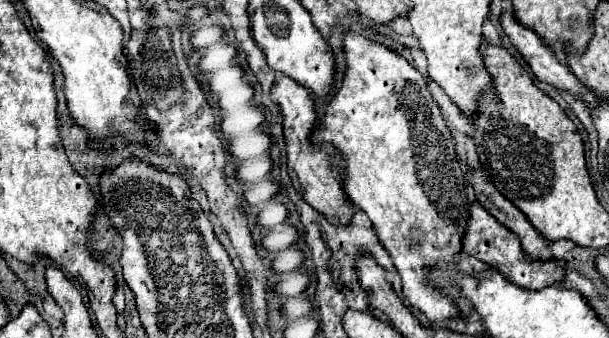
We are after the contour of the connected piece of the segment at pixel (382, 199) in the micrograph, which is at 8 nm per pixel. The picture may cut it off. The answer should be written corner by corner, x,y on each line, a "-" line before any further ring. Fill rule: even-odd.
344,30
344,54
346,72
342,86
334,92
326,104
326,110
318,116
318,124
314,126
310,140
312,144
332,144
346,162
342,178
344,192
368,214
372,228
402,276
404,296
408,302
418,306
418,310
424,312
430,322
456,316
458,308
436,288
432,288
422,272
424,266
432,266
440,258
446,262
454,262
458,258
460,238
468,220
470,204
462,184
462,166
454,156
454,144
450,142
448,126
444,124
438,104
430,96
424,76
398,52
368,40
354,30

